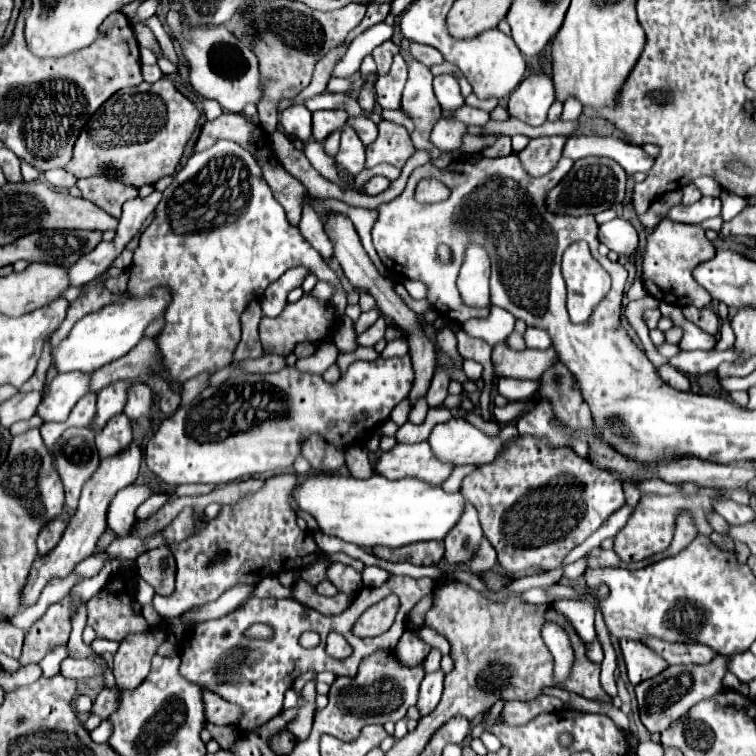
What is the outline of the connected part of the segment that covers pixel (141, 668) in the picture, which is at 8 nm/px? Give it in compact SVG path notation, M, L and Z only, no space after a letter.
M154 628L154 632L148 630L144 634L126 636L126 640L120 642L112 666L118 688L132 690L144 682L150 672L150 660L162 642L164 632L160 628Z

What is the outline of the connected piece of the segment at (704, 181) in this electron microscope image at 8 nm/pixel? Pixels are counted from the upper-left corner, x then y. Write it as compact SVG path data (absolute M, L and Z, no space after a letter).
M698 178L696 182L694 182L694 186L704 194L704 196L718 196L718 186L716 186L716 182L712 180L712 178Z

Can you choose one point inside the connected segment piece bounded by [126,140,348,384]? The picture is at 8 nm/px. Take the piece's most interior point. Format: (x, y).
(219, 239)

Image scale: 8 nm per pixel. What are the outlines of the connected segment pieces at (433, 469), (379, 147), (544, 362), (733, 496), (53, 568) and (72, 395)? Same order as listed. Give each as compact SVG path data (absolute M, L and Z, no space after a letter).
M428 442L396 444L376 462L376 474L386 476L388 480L418 478L432 486L440 486L452 474L452 468L452 464L444 464L432 456Z
M384 120L378 126L380 134L376 142L366 146L366 168L372 168L374 164L394 164L396 168L402 168L404 162L412 156L414 146L412 140L402 124L394 124Z
M498 344L492 350L492 362L496 366L498 376L510 376L510 378L528 378L538 380L540 374L558 360L556 352L552 348L548 350L522 350L514 352L508 348L508 344Z
M700 488L700 494L688 496L688 494L670 494L670 496L658 496L658 494L648 494L642 496L642 500L636 506L636 512L628 520L628 524L616 534L614 538L614 550L624 562L638 562L644 558L650 558L652 554L664 552L668 544L672 542L674 536L674 520L680 516L680 512L690 512L696 524L698 534L710 536L712 528L706 522L706 514L712 510L712 500L716 496L726 496L730 500L738 500L740 504L748 504L750 494L746 490L716 490L716 488Z
M132 442L132 446L122 452L120 456L114 456L114 458L108 458L108 460L102 460L100 466L96 468L96 472L88 478L88 482L84 484L82 488L82 494L80 494L80 504L76 508L76 512L72 514L72 518L68 520L68 526L60 538L60 542L56 544L56 548L52 552L48 552L46 556L40 556L34 560L32 564L32 570L28 574L28 580L22 588L22 602L20 602L20 608L26 610L28 606L36 604L40 592L44 590L44 586L54 580L54 578L66 578L70 576L70 572L82 562L86 560L88 556L94 554L94 548L96 548L96 542L98 538L104 534L106 530L106 508L112 500L112 496L124 488L124 486L130 486L136 478L138 478L138 470L140 470L140 460L142 460L142 452L140 452L140 446L138 442Z
M64 372L56 374L48 382L48 392L36 408L36 414L44 422L64 422L74 404L88 394L90 374L86 372Z

